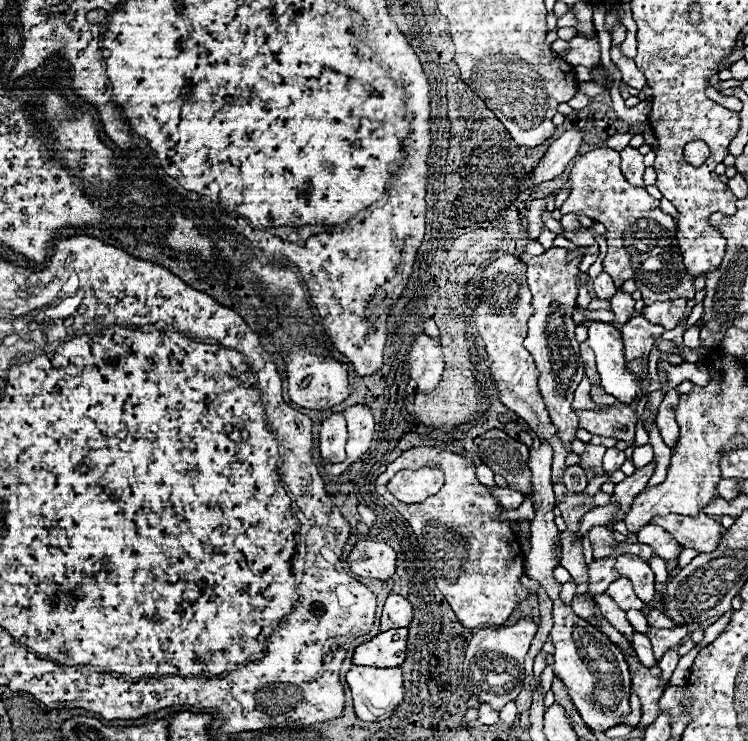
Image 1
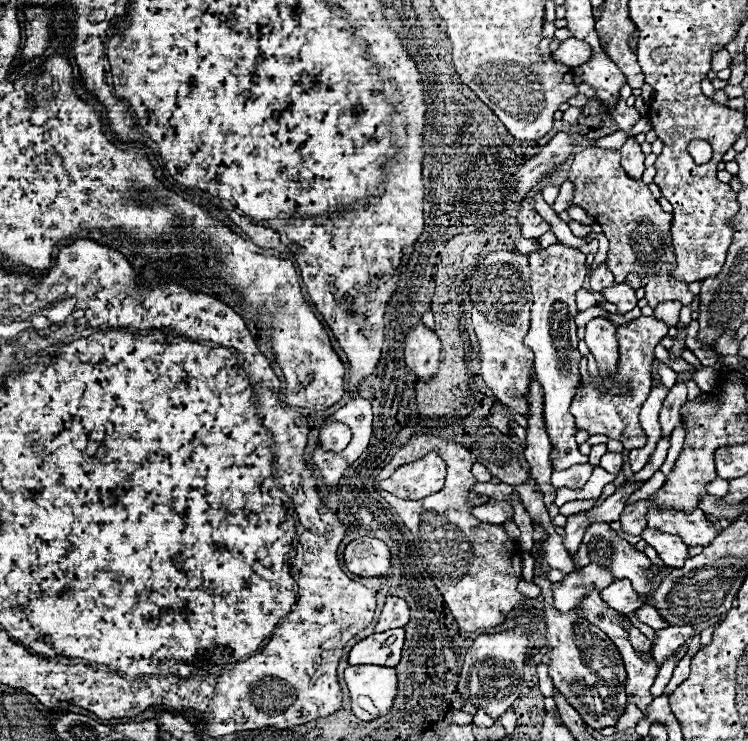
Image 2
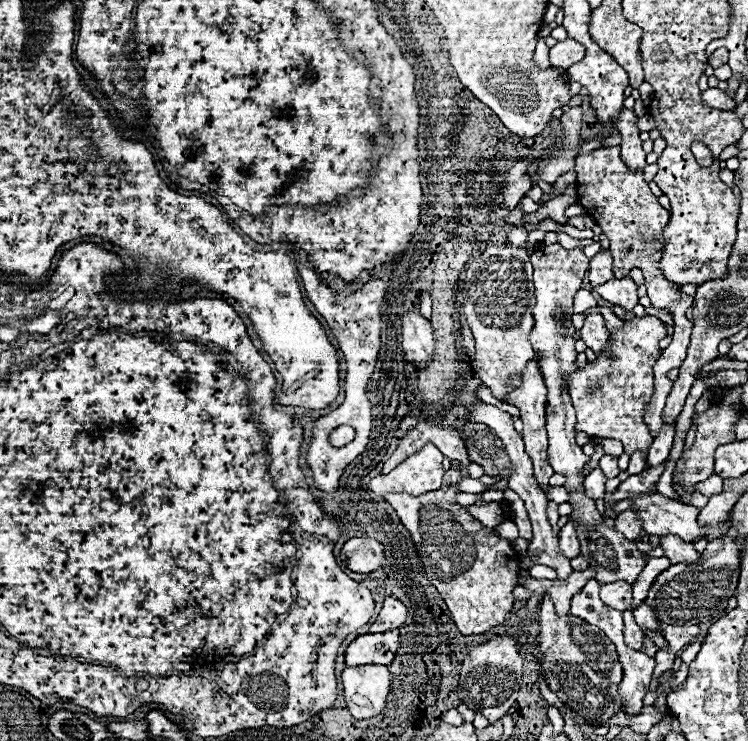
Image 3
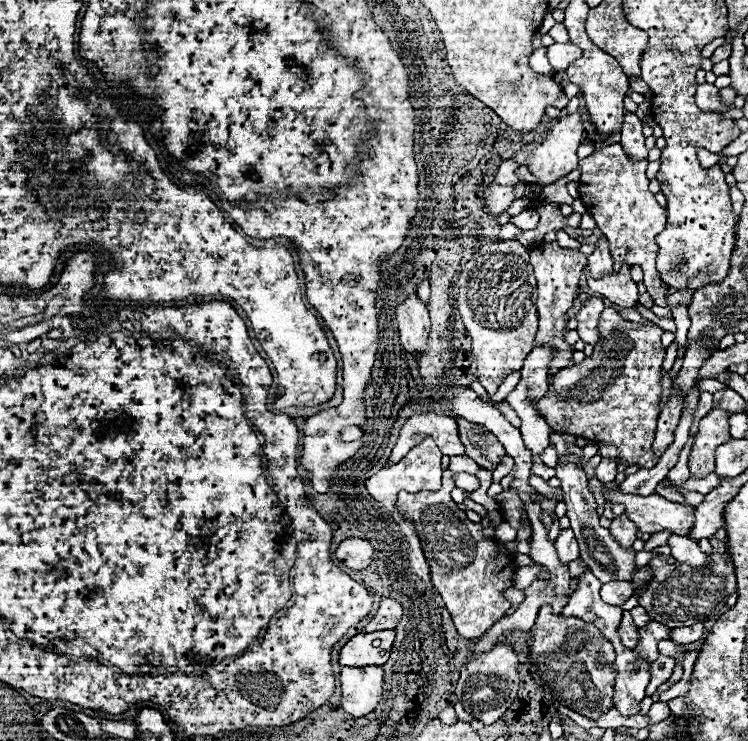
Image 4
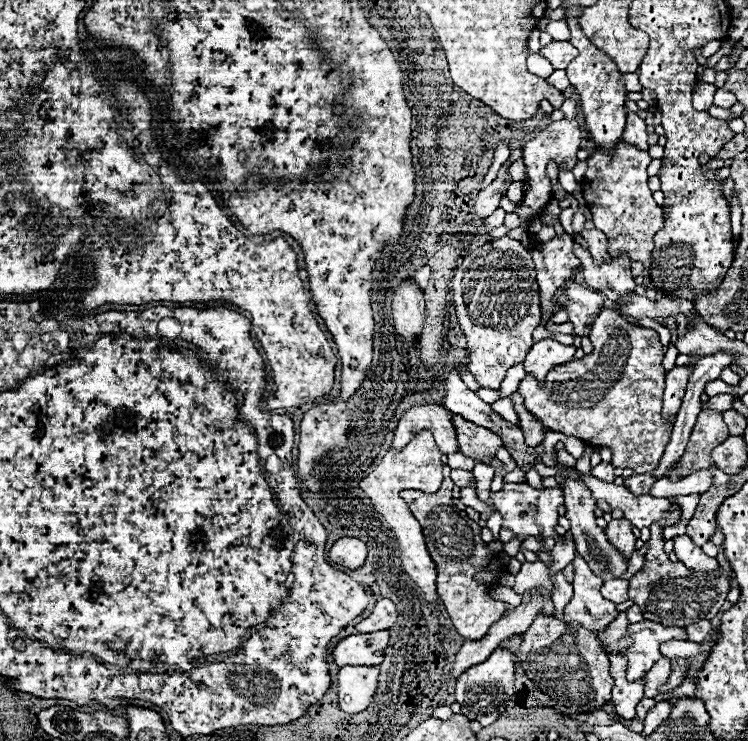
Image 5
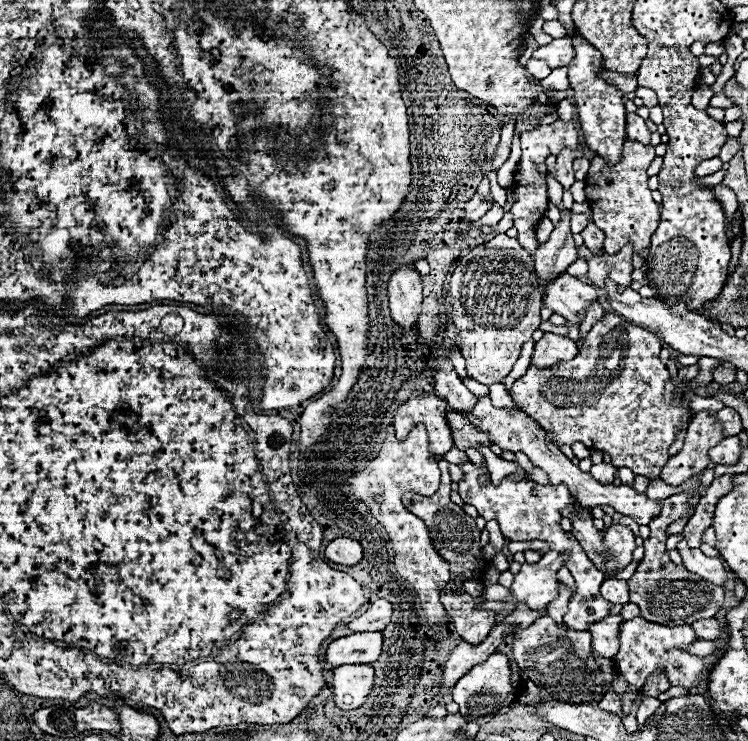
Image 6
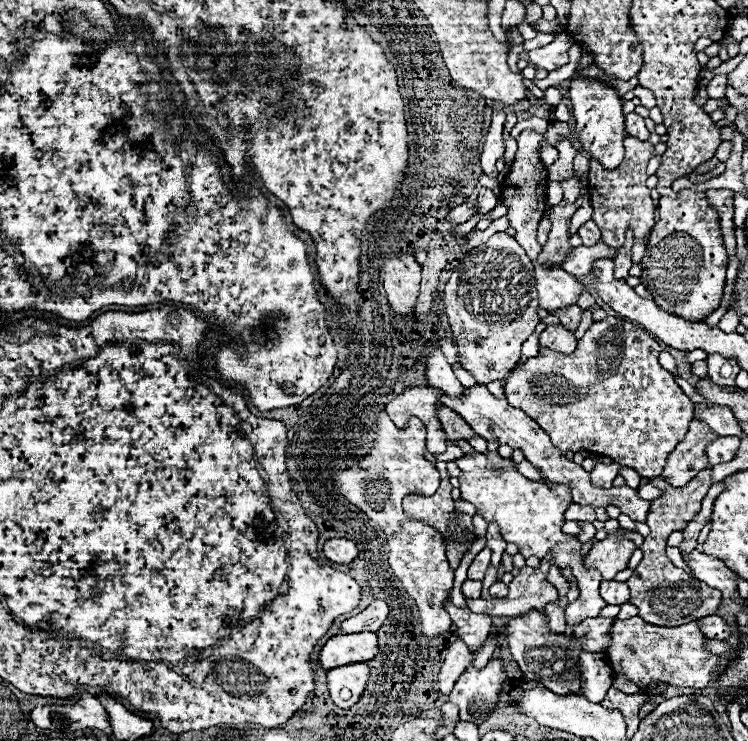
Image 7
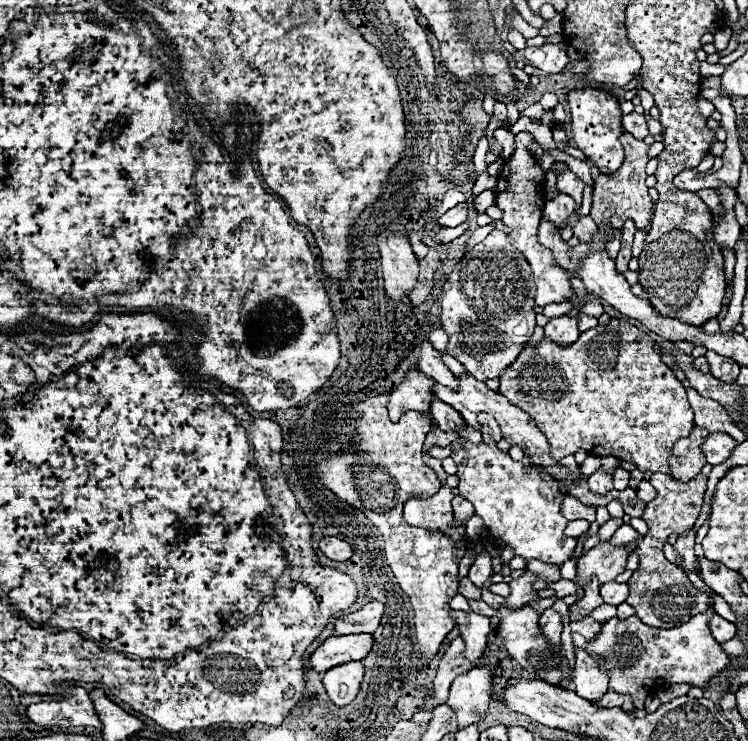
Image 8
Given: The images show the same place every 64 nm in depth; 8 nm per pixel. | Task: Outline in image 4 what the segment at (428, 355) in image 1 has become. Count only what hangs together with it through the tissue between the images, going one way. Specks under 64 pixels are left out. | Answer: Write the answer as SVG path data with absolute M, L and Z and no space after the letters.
M414 294L396 308L396 322L400 330L400 342L406 352L422 354L428 348L430 316L426 306Z

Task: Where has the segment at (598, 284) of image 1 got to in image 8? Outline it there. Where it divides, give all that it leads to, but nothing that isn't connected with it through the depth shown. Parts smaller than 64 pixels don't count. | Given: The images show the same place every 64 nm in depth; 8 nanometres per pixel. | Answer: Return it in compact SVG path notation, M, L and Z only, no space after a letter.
M576 214L568 220L568 226L574 228L574 236L578 236L580 242L590 242L596 234L596 228L598 228L590 216L576 218Z

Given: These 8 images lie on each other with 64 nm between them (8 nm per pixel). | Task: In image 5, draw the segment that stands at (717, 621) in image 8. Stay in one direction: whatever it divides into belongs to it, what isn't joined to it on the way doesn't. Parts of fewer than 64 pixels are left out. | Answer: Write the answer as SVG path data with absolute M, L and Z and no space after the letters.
M702 620L702 622L696 622L692 626L686 626L686 638L688 642L704 642L712 636L712 626L708 620Z

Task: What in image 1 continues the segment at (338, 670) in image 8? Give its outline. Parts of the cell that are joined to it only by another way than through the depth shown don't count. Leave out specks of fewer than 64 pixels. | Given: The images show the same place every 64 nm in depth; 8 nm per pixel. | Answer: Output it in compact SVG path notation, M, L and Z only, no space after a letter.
M354 666L346 674L356 716L364 722L382 722L390 718L404 700L404 678L400 668Z

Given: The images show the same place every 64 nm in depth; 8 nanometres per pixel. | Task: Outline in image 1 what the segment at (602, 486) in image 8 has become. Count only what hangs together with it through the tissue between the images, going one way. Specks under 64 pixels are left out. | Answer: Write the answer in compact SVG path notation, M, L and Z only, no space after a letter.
M608 448L604 454L604 470L606 472L616 472L622 464L626 462L626 454L616 448Z

